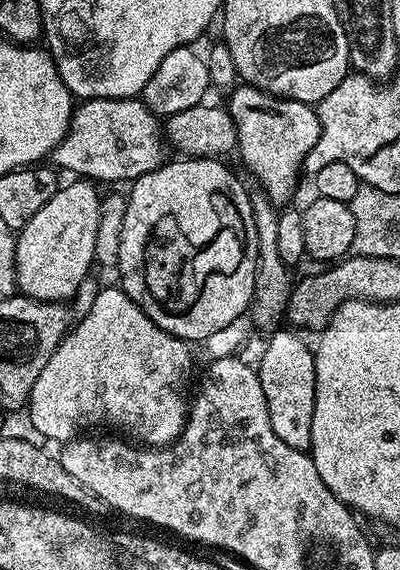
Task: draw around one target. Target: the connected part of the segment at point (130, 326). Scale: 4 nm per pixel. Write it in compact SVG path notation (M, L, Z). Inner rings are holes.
M120 286L105 287L90 301L85 316L77 323L77 328L74 331L72 328L61 340L55 353L51 353L51 361L47 361L47 365L43 365L43 373L39 373L39 377L29 394L27 404L32 424L39 429L40 433L43 433L46 441L53 442L54 439L57 445L64 445L69 440L78 438L82 433L88 432L85 431L88 427L118 427L119 430L126 431L126 433L121 433L138 444L146 447L168 447L173 440L181 436L181 430L185 427L185 421L189 414L190 404L185 403L185 394L189 391L189 374L193 371L193 355L189 352L189 347L190 344L186 340L159 329L159 325L155 325L155 321L151 321L151 317L147 317L147 313L143 313L143 309L139 305L135 305L135 301L131 301L131 297L122 291Z

